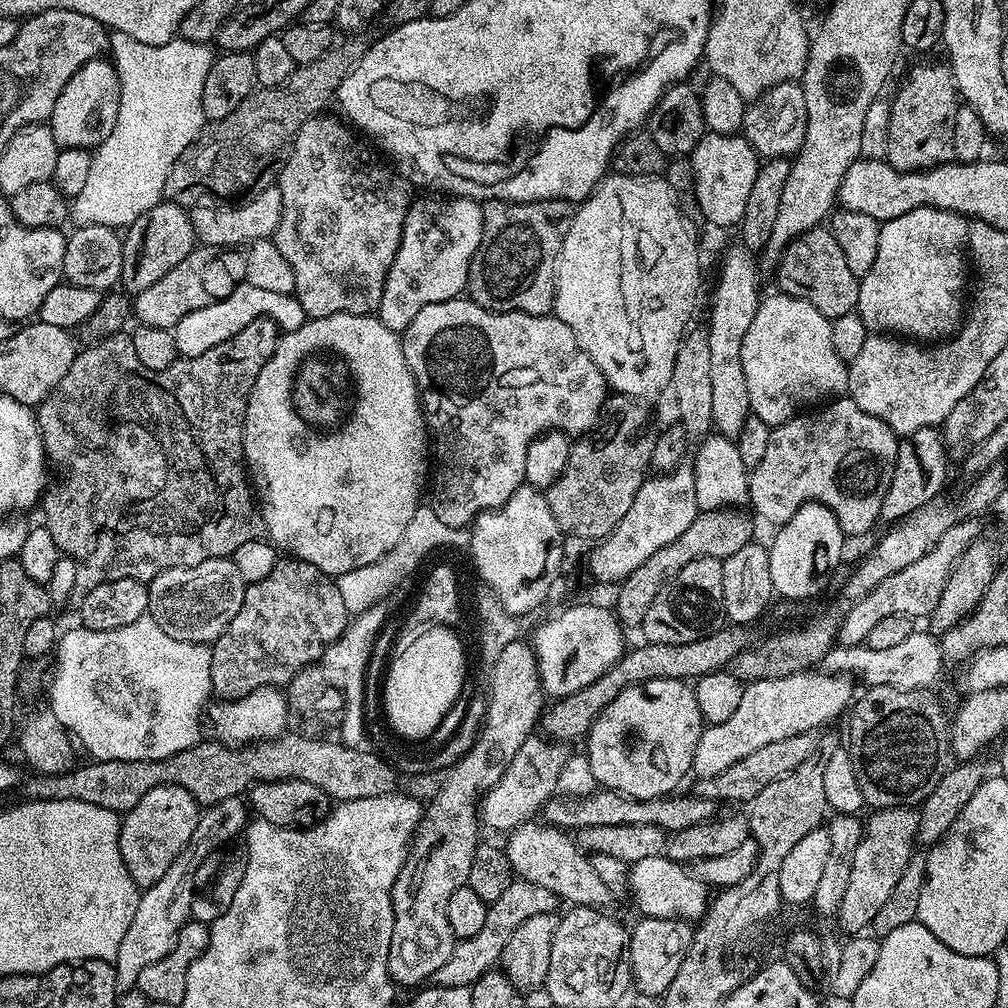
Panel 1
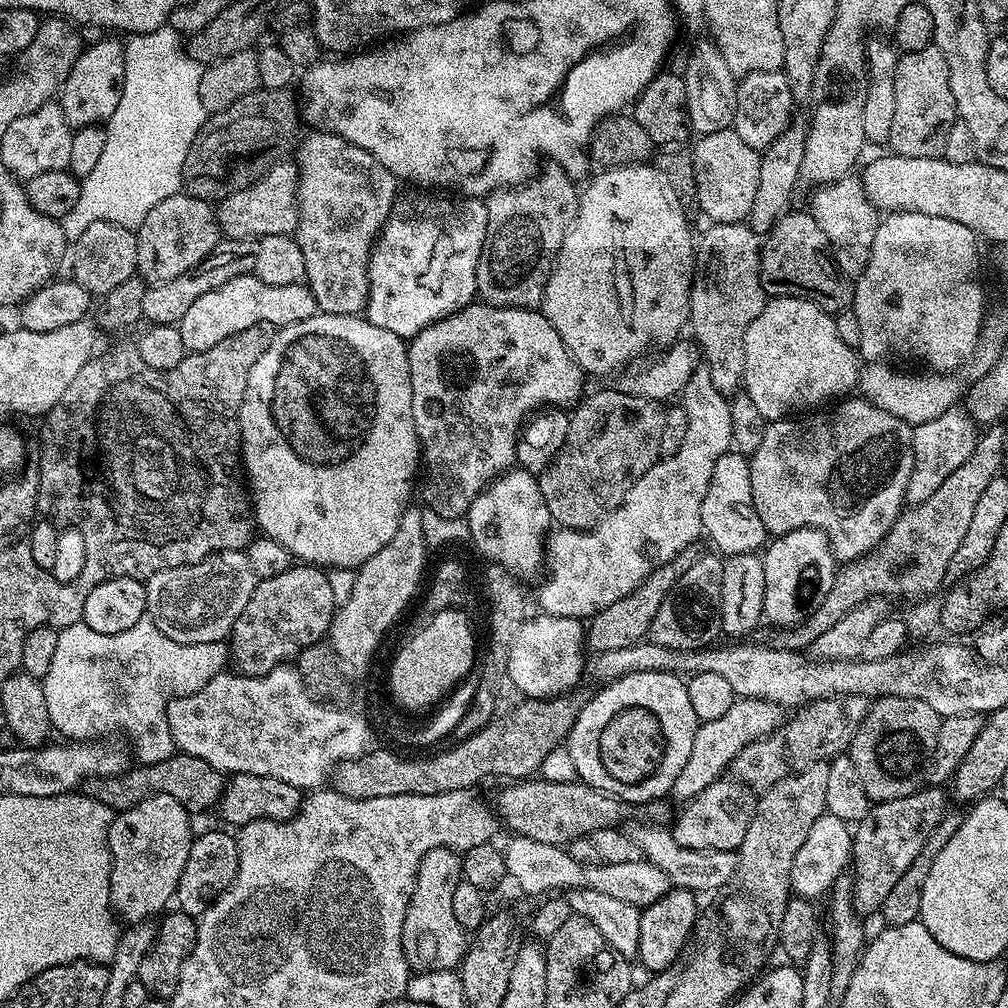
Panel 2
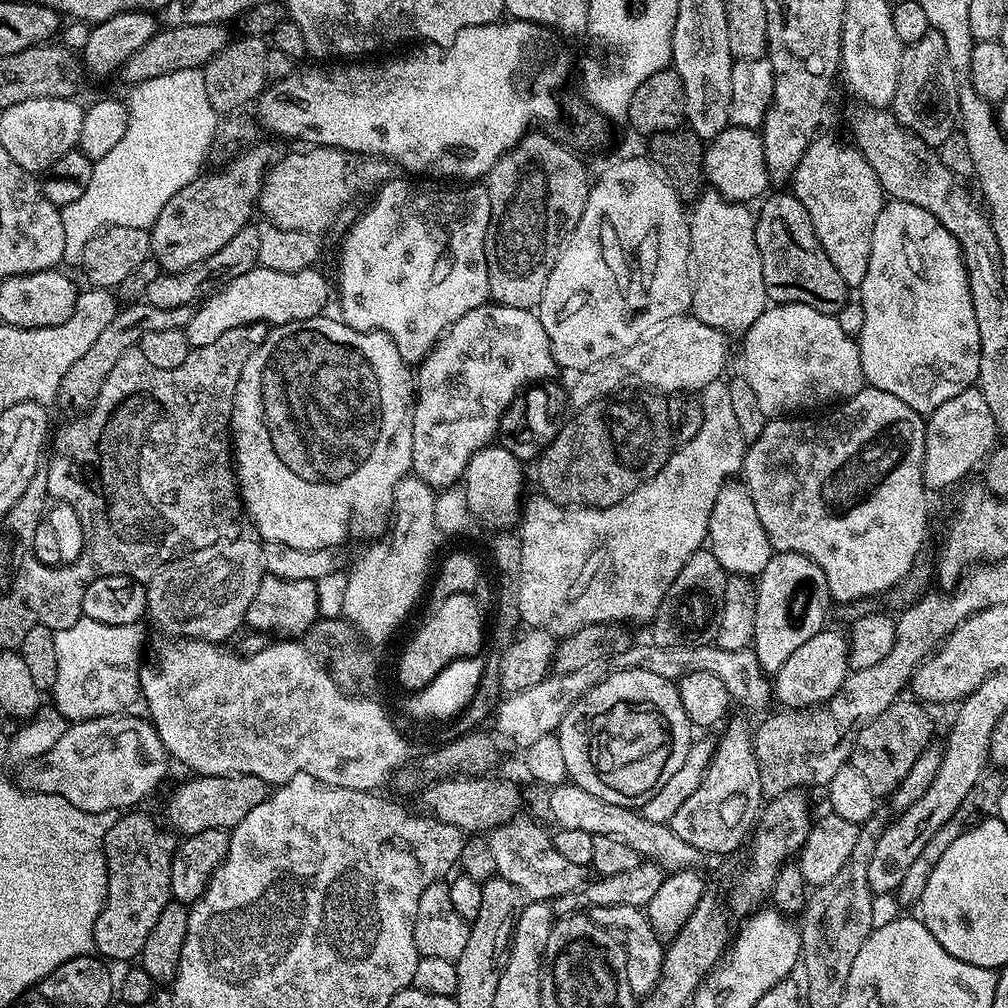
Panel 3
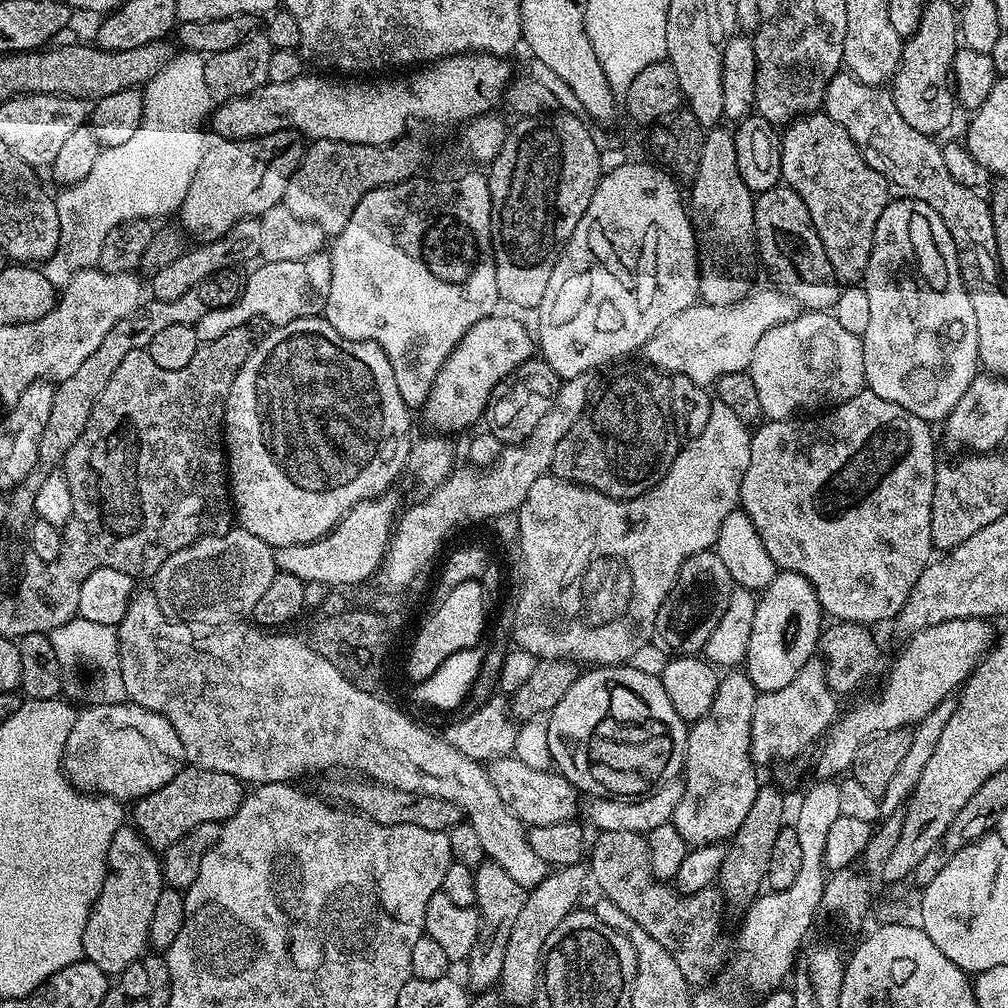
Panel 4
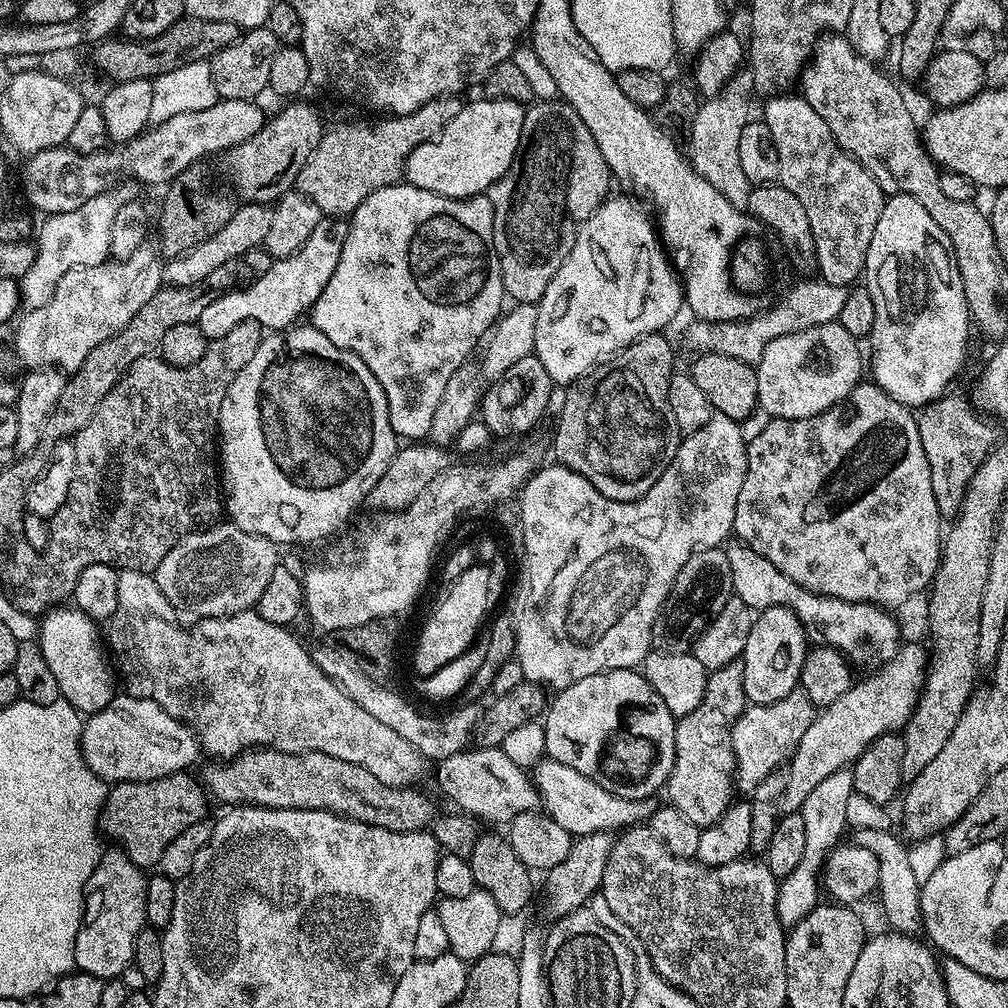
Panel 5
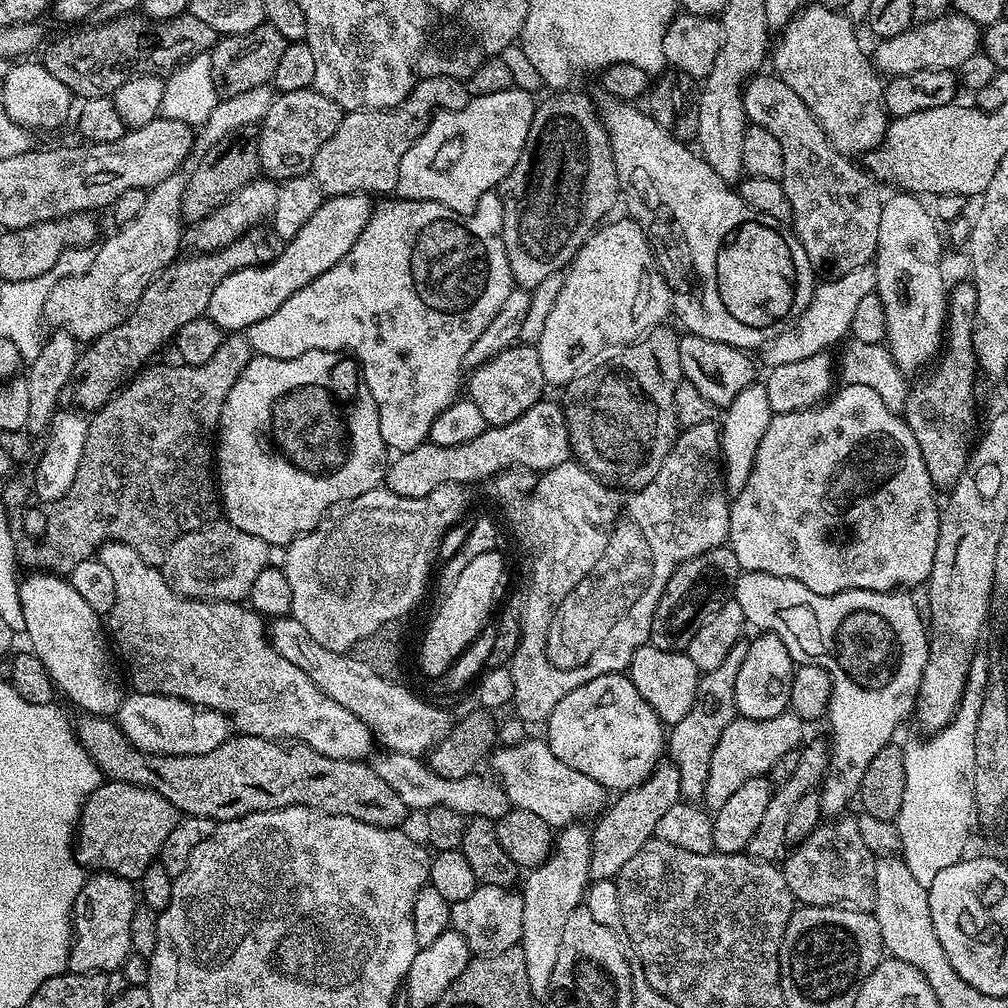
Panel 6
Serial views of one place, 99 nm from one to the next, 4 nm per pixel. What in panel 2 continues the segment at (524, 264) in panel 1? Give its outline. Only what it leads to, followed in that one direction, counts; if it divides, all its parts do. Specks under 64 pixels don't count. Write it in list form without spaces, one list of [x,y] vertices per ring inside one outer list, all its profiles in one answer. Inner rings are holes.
[[[548,162],[539,169],[538,174],[525,180],[523,184],[505,186],[488,193],[488,225],[476,275],[476,295],[483,303],[495,308],[535,309],[543,301],[544,287],[548,284],[556,255],[560,253],[566,230],[570,230],[580,205],[580,192],[572,184],[575,184],[573,177],[559,164]]]

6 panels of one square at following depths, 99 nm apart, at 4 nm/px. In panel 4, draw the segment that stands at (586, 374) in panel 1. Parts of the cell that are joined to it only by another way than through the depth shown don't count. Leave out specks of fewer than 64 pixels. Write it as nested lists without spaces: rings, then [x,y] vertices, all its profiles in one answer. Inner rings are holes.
[[[493,314],[482,318],[482,322],[474,322],[474,326],[466,330],[462,342],[454,346],[442,370],[438,370],[438,378],[434,378],[422,409],[425,422],[432,427],[429,429],[440,434],[453,434],[452,432],[460,432],[471,424],[479,425],[488,410],[488,402],[493,399],[497,389],[533,359],[534,336],[529,325],[527,328],[522,321],[515,320],[512,316],[500,315]]]

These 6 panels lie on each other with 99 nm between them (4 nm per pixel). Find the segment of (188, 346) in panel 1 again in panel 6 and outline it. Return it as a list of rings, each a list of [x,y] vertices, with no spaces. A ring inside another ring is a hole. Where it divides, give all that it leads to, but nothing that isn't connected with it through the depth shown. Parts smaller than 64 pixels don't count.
[[[359,192],[358,194],[342,194],[341,196],[329,196],[318,206],[318,210],[310,217],[310,222],[294,234],[292,240],[285,243],[282,254],[274,258],[274,262],[263,264],[261,268],[247,268],[230,274],[230,278],[224,278],[210,297],[210,306],[207,315],[225,334],[240,334],[254,322],[262,322],[286,298],[290,298],[302,286],[314,282],[318,274],[326,274],[330,266],[337,264],[345,254],[358,242],[358,234],[366,230],[366,222],[370,222],[374,211],[373,197]]]

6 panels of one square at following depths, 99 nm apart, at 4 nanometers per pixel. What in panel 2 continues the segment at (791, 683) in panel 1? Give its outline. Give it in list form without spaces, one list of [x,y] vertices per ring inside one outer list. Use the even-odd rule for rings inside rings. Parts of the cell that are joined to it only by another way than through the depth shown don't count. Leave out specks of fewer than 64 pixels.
[[[738,698],[732,703],[730,710],[722,714],[722,718],[703,721],[694,734],[694,746],[690,746],[690,758],[686,758],[686,766],[682,766],[678,778],[674,778],[671,795],[677,796],[680,802],[687,802],[702,794],[706,786],[721,779],[731,769],[734,758],[738,758],[738,754],[742,754],[742,750],[746,750],[750,742],[768,736],[775,728],[780,727],[780,712],[781,705],[772,704],[768,700]]]

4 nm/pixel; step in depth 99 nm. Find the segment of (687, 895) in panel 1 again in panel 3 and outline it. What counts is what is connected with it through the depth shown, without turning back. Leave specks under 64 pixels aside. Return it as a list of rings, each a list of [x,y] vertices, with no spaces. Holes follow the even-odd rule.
[[[513,818],[505,824],[491,829],[487,837],[490,851],[494,853],[494,866],[498,875],[506,882],[518,886],[525,897],[532,902],[551,902],[557,896],[570,894],[570,890],[586,883],[585,865],[568,861],[552,845],[551,835],[543,832],[532,820]]]

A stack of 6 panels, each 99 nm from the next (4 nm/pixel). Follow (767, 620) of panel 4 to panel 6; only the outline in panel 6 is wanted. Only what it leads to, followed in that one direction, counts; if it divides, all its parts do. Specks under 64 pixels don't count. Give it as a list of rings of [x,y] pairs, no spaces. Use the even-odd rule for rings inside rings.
[[[760,632],[747,641],[746,662],[738,669],[738,682],[734,682],[737,713],[751,720],[778,718],[789,711],[790,686],[794,682],[797,665],[790,658],[790,650],[782,646],[782,638],[772,632]]]

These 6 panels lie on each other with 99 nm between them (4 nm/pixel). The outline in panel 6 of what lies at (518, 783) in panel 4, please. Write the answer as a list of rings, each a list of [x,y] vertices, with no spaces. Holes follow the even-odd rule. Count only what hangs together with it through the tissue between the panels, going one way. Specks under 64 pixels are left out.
[[[387,750],[381,751],[381,753],[380,757],[377,755],[371,761],[372,768],[378,774],[378,778],[382,778],[386,782],[386,786],[390,786],[390,790],[394,790],[394,794],[398,794],[398,798],[402,798],[402,802],[406,802],[406,806],[410,810],[450,806],[450,810],[458,810],[458,814],[462,814],[466,818],[481,816],[494,821],[508,813],[510,805],[506,794],[500,783],[491,775],[473,774],[461,780],[442,778],[438,774],[434,774],[419,756]]]

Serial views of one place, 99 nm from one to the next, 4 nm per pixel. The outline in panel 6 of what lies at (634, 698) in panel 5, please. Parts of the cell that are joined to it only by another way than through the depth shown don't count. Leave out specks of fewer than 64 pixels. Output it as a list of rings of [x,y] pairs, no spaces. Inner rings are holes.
[[[611,672],[566,694],[546,721],[546,743],[566,766],[582,770],[605,790],[633,788],[647,780],[666,752],[666,725],[650,710],[650,702],[634,690],[627,674]]]

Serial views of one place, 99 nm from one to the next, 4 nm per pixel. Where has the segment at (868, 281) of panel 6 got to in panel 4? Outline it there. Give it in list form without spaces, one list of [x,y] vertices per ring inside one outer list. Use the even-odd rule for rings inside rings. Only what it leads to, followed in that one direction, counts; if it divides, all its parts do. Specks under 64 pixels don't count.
[[[767,287],[761,292],[753,291],[737,304],[718,308],[697,302],[674,314],[644,344],[642,355],[648,359],[645,361],[665,374],[685,376],[705,386],[715,385],[726,374],[748,371],[754,346],[758,346],[762,334],[782,322],[790,322],[802,311],[790,294]]]

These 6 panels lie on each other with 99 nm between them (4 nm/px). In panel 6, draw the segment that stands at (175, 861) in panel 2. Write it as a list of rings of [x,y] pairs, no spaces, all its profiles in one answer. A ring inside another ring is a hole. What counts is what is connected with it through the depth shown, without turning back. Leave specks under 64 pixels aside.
[[[96,872],[85,879],[82,890],[72,907],[72,946],[68,950],[68,971],[78,974],[107,974],[123,969],[128,956],[133,955],[130,942],[130,922],[138,907],[138,888],[133,881],[112,872]]]

